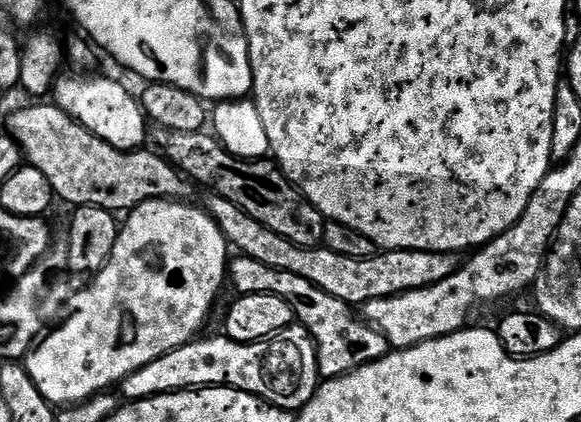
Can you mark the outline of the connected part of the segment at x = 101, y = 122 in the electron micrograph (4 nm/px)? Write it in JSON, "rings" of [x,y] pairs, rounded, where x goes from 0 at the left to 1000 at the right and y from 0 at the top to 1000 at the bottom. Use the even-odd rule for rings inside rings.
{"rings":[[[114,175],[95,199],[90,237],[122,280],[200,355],[229,360],[243,353],[250,344],[244,339],[255,332],[255,287],[239,230],[232,220],[229,227],[213,201],[196,190],[139,190],[134,180]]]}

